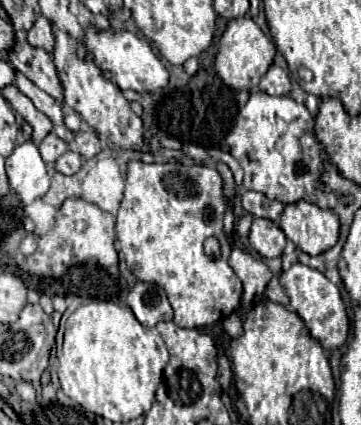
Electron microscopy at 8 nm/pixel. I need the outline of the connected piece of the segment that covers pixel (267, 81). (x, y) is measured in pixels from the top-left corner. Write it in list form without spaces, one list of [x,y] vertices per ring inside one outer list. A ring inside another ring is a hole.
[[[270,65],[268,73],[260,81],[260,91],[268,95],[288,95],[290,93],[290,77],[278,65]]]

